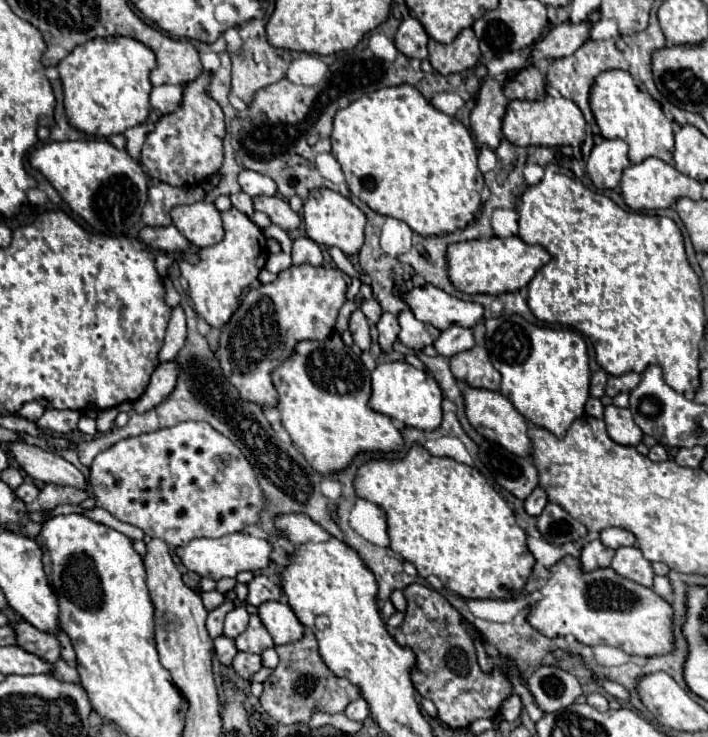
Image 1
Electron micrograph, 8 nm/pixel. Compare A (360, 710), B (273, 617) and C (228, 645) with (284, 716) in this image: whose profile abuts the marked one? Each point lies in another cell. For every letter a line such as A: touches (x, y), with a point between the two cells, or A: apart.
A: touches (350, 702)
B: touches (294, 641)
C: apart

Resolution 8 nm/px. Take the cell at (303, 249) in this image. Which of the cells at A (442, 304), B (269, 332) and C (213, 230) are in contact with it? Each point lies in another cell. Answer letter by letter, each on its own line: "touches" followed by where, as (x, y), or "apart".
A: apart
B: touches (307, 264)
C: apart

